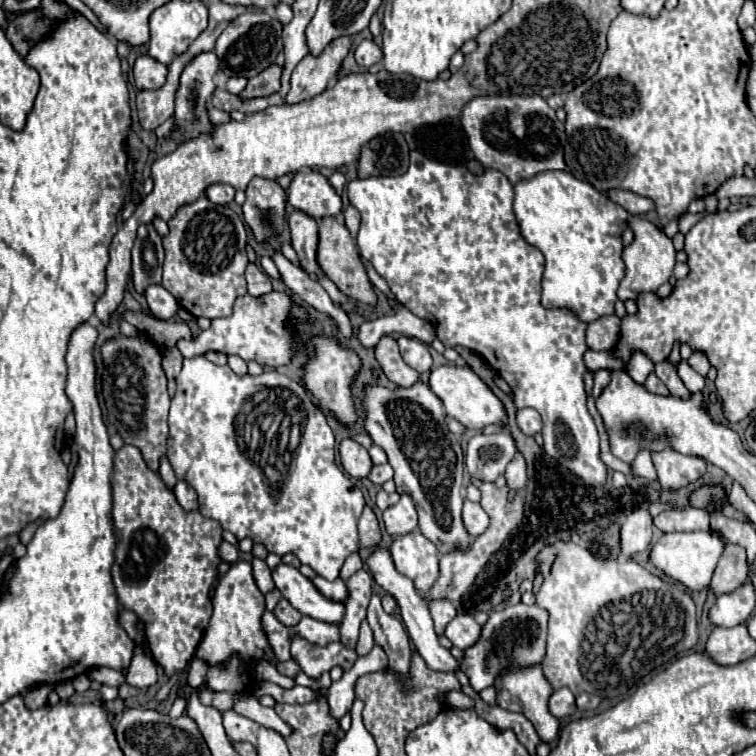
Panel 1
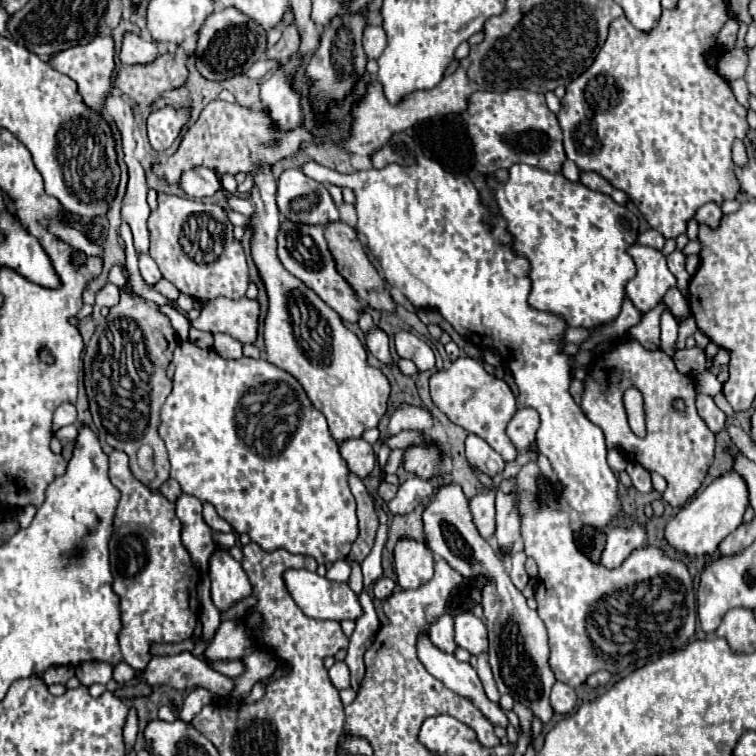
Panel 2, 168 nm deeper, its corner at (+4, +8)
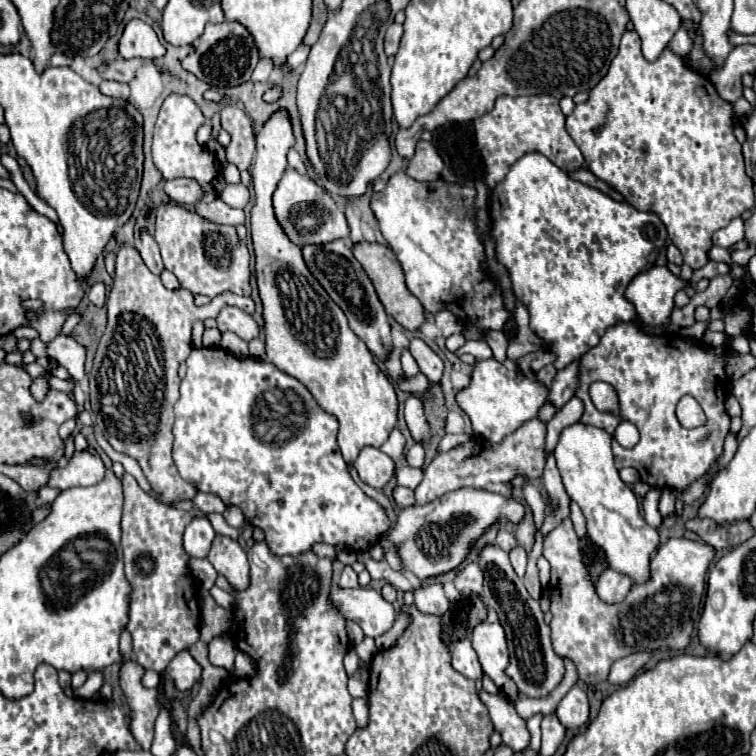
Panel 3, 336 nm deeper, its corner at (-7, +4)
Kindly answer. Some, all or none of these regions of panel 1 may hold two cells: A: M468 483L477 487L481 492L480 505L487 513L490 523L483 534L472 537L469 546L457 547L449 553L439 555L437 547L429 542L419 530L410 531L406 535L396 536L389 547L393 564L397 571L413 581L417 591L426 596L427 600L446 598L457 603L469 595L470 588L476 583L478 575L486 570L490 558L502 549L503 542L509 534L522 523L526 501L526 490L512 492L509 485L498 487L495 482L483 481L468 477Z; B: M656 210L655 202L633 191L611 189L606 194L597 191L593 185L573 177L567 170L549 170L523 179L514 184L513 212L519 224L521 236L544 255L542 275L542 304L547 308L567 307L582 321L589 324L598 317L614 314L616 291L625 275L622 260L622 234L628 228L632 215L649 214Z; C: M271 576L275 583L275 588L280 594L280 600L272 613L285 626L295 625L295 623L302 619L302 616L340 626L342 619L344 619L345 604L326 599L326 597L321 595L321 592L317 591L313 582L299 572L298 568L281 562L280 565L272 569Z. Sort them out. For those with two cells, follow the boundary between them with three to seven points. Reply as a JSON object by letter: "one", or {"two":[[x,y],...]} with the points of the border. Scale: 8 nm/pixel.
{"A":{"two":[[439,555],[439,573],[426,595]]},"B":{"two":[[606,193],[618,204],[630,215]]},"C":{"two":[[280,598],[283,597],[287,600],[302,615]]}}

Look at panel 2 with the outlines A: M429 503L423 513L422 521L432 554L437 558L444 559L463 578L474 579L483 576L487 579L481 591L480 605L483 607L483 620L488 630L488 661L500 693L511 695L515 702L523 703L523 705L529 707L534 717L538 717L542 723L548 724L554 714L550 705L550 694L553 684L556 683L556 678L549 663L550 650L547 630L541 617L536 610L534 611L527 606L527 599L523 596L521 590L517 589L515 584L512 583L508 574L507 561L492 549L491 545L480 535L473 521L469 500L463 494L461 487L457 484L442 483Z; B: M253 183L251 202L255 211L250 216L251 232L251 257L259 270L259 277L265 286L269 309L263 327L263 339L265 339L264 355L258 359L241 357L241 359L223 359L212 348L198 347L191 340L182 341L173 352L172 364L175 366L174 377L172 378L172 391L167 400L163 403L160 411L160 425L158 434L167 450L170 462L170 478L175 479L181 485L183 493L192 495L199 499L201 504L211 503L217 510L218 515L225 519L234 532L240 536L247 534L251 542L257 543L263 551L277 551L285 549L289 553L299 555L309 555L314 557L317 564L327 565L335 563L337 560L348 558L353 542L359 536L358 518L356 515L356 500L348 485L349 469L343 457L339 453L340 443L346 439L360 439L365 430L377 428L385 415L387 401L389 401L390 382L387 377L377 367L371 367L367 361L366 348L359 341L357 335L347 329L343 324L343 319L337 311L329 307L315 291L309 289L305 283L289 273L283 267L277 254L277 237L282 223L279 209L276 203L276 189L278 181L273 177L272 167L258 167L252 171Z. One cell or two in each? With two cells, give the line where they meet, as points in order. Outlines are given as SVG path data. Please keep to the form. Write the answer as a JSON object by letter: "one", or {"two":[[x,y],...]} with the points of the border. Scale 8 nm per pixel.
{"A":"one","B":{"two":[[262,356],[288,372],[298,382],[308,400],[326,420],[328,432],[338,446]]}}

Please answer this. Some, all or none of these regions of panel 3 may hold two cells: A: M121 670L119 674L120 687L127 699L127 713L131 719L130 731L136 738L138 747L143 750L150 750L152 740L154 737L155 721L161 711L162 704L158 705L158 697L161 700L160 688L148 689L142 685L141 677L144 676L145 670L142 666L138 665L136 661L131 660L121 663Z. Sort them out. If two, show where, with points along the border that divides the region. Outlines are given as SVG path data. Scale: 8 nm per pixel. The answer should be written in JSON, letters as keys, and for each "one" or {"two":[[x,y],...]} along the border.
{"A":"one"}

